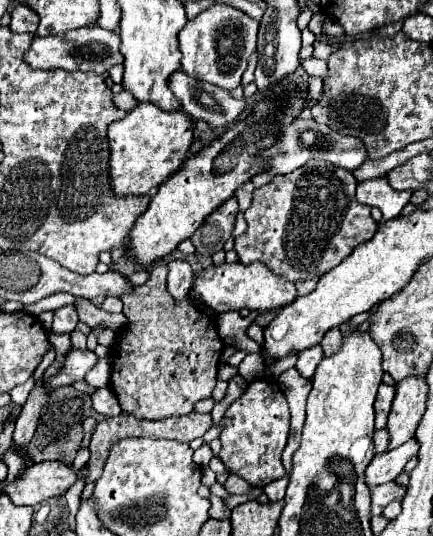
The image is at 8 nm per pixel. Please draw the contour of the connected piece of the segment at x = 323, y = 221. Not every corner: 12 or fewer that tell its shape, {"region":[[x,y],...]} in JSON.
{"region":[[316,159],[254,189],[240,263],[322,277],[378,231]]}

